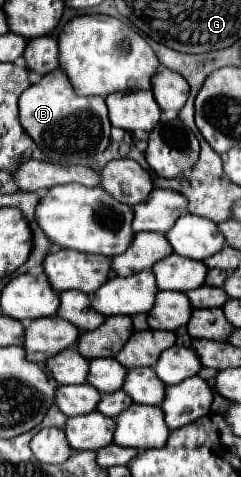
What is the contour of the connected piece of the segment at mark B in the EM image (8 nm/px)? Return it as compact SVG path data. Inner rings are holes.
M54 69L38 83L32 83L22 91L20 101L20 125L38 145L38 149L52 161L62 165L78 163L80 159L102 153L110 143L108 109L102 97L80 97L74 93L66 73Z

